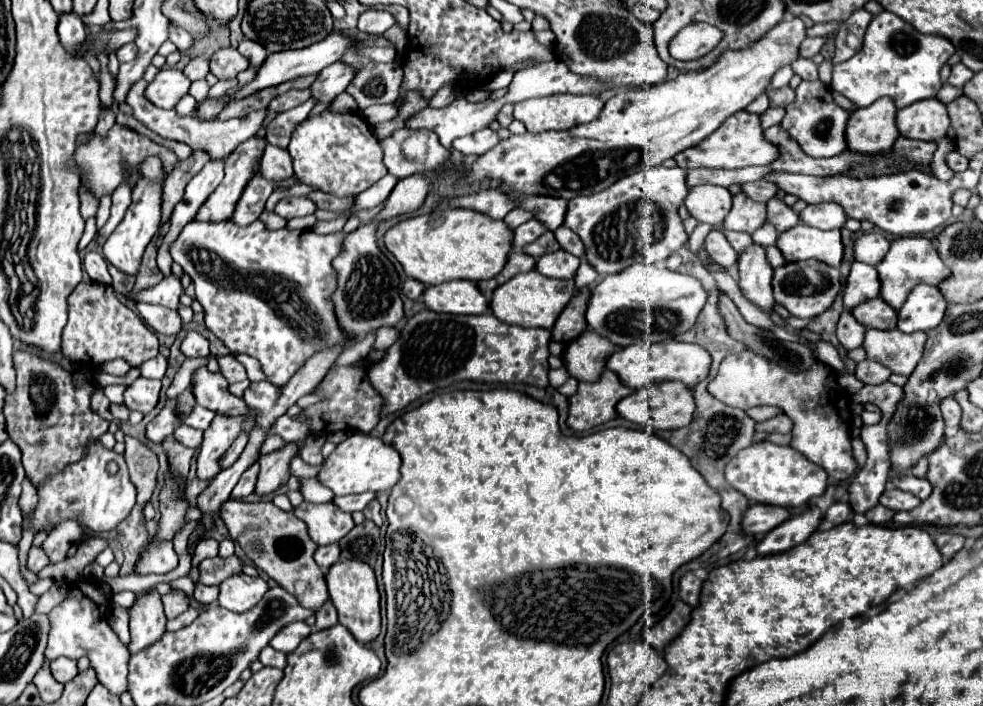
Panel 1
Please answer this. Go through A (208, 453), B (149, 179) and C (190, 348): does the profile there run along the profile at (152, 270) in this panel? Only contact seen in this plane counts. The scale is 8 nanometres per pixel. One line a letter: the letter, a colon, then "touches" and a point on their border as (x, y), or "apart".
A: apart
B: touches (144, 251)
C: apart

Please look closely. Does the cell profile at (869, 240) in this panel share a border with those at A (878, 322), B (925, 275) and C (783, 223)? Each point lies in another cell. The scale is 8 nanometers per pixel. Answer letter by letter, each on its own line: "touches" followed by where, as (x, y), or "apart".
A: apart
B: touches (885, 255)
C: apart

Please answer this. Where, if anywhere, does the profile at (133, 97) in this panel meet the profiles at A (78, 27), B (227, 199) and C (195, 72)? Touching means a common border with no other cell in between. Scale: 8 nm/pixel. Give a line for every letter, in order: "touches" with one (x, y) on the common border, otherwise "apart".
A: apart
B: touches (240, 144)
C: apart

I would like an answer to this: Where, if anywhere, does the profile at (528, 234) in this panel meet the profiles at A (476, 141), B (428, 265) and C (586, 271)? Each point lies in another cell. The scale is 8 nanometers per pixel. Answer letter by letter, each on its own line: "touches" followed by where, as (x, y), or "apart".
A: apart
B: touches (513, 238)
C: apart

